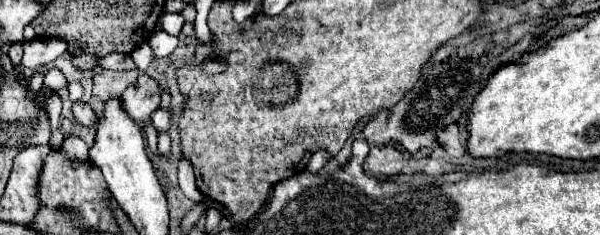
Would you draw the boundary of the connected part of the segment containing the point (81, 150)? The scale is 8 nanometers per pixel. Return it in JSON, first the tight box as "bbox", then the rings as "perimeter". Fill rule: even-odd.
{"bbox":[60,108,89,161],"perimeter":[[[65,108],[65,114],[61,113],[60,120],[69,119],[73,124],[73,129],[65,139],[65,143],[61,145],[63,151],[67,151],[69,159],[73,161],[87,161],[89,159],[89,145],[80,137],[81,127],[74,119],[71,108]]]}

